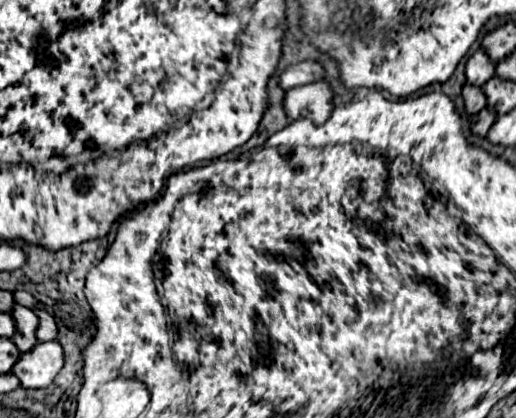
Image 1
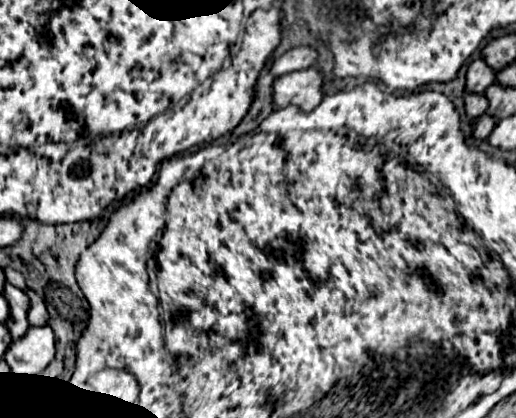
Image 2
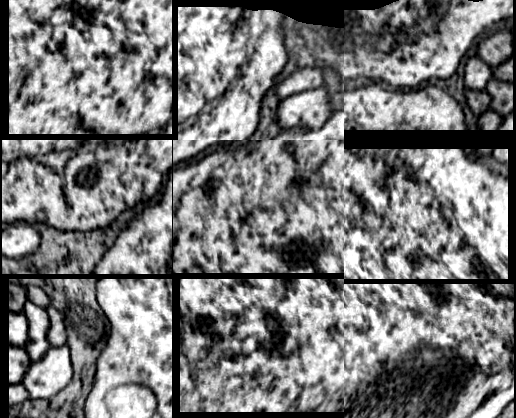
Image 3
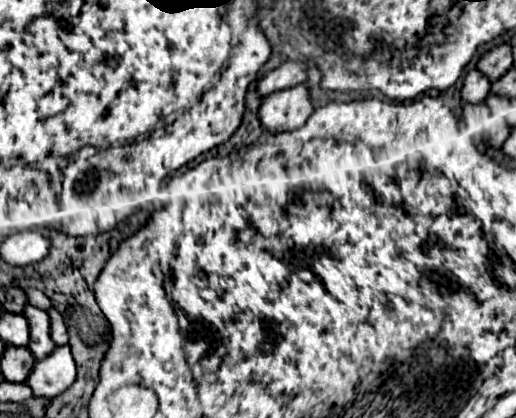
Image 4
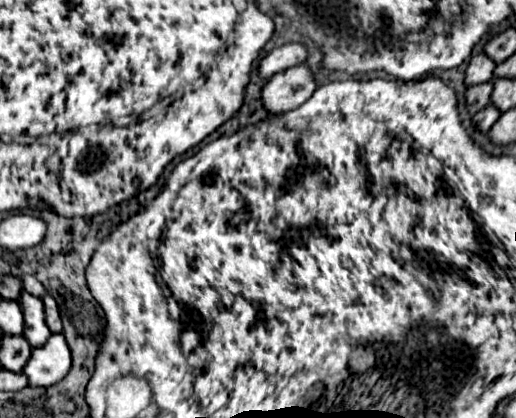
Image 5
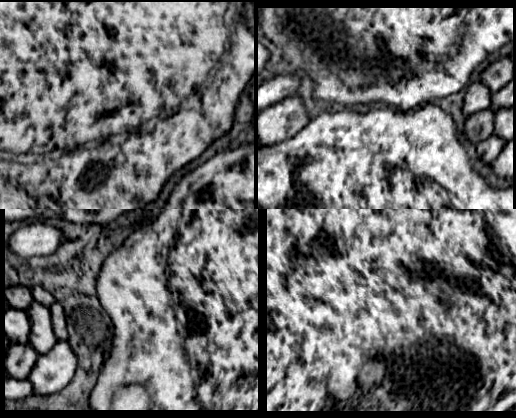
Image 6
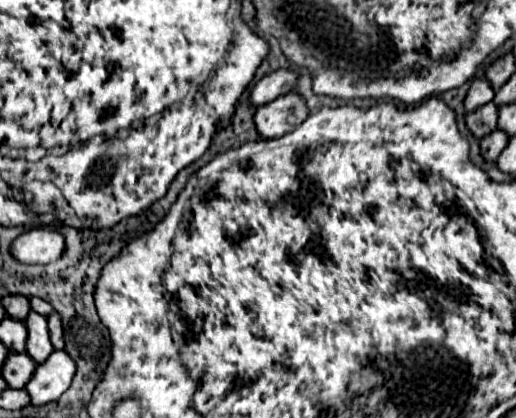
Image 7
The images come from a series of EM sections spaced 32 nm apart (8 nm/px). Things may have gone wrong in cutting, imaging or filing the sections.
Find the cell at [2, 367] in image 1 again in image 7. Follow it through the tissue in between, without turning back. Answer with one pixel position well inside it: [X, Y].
[19, 371]

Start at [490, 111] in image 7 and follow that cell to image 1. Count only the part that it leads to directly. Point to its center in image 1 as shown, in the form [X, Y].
[476, 101]

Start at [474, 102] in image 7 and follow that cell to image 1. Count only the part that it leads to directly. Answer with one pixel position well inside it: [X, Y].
[478, 72]

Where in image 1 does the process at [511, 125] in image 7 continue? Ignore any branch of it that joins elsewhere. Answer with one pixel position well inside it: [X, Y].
[501, 96]

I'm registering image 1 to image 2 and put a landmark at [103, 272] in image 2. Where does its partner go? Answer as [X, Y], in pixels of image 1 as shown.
[112, 287]

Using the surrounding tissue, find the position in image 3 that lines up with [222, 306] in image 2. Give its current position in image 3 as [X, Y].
[243, 313]

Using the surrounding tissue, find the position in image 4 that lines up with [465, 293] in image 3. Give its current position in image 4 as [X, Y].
[476, 285]

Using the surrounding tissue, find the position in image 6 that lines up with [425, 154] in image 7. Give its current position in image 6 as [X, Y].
[422, 161]

